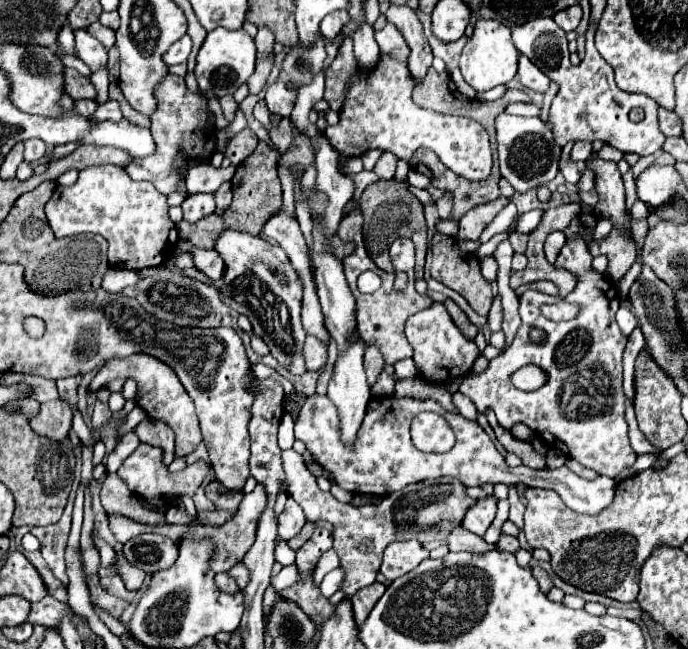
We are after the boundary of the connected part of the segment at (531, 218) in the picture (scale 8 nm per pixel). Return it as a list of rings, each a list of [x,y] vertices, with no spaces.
[[[530,210],[526,214],[520,216],[520,220],[516,222],[516,232],[520,234],[532,234],[536,230],[536,226],[542,222],[542,216],[544,216],[544,210]]]

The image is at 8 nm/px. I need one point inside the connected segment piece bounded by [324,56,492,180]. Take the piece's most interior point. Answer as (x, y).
(378, 113)

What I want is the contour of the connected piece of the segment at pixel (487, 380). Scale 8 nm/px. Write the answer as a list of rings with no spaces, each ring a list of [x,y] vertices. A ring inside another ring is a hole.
[[[582,212],[578,222],[586,230],[586,236],[578,232],[578,236],[568,238],[556,258],[556,268],[570,270],[578,278],[576,288],[564,299],[540,290],[526,290],[520,296],[522,326],[518,328],[512,346],[500,358],[494,358],[486,372],[466,378],[460,386],[460,392],[466,394],[480,412],[492,408],[504,428],[510,430],[516,422],[524,422],[536,432],[536,436],[546,440],[550,448],[570,454],[570,458],[578,460],[586,468],[596,470],[598,474],[616,478],[624,470],[632,468],[638,458],[628,442],[628,426],[624,422],[622,352],[626,346],[626,336],[616,324],[616,312],[620,308],[616,286],[606,280],[604,274],[592,268],[588,242],[594,236],[598,220],[592,212]],[[560,300],[580,306],[578,316],[568,322],[544,320],[538,308],[542,304],[556,304]],[[530,326],[538,326],[548,334],[548,342],[544,346],[532,346],[528,338]],[[524,364],[540,366],[546,372],[548,382],[534,392],[514,390],[508,378]],[[584,422],[588,422],[588,430],[584,430]]]

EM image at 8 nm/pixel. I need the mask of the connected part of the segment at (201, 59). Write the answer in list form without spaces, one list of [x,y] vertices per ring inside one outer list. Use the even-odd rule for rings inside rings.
[[[216,28],[208,32],[200,52],[198,52],[198,64],[196,64],[196,80],[200,90],[212,92],[216,96],[226,96],[234,94],[238,86],[242,86],[248,76],[254,72],[254,62],[256,62],[256,46],[254,40],[240,28],[240,30],[226,30],[226,28]]]

